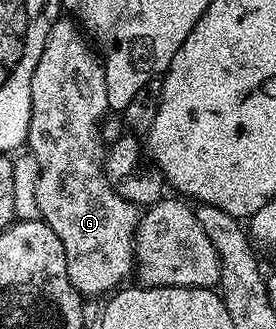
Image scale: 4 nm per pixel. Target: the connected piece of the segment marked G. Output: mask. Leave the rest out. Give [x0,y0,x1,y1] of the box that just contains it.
[26,20,140,297]

